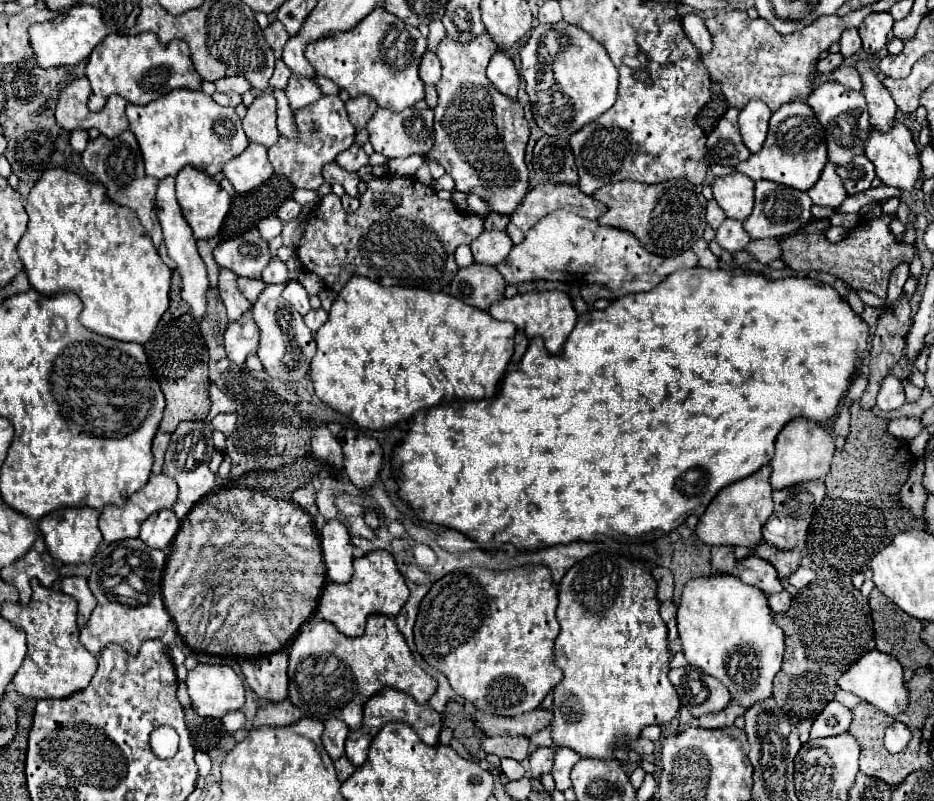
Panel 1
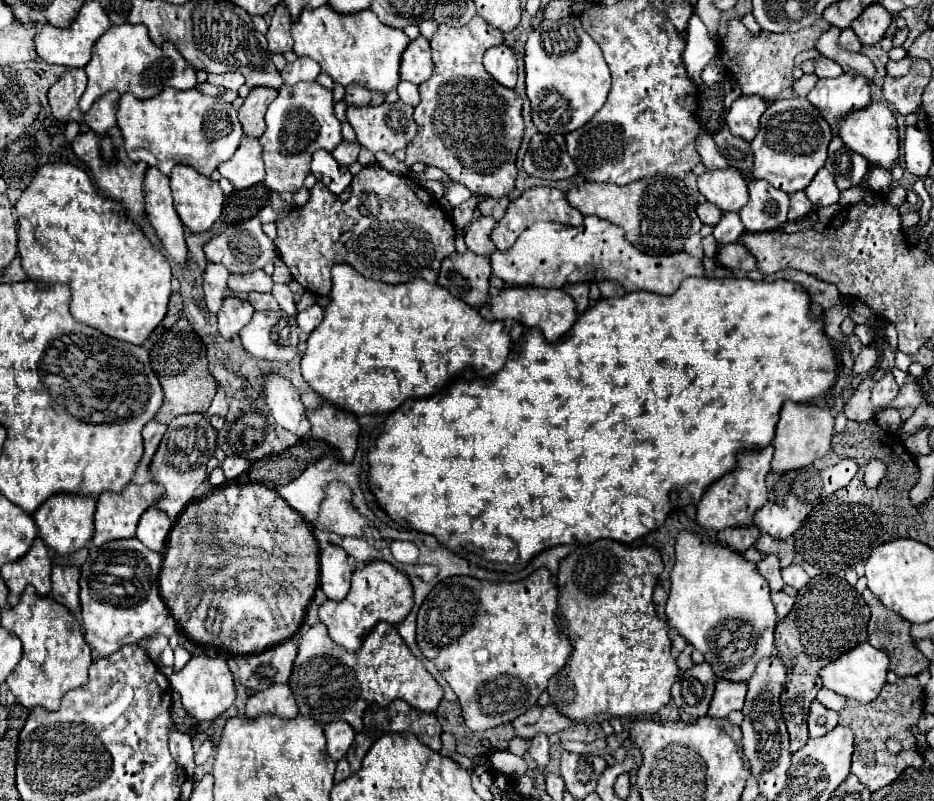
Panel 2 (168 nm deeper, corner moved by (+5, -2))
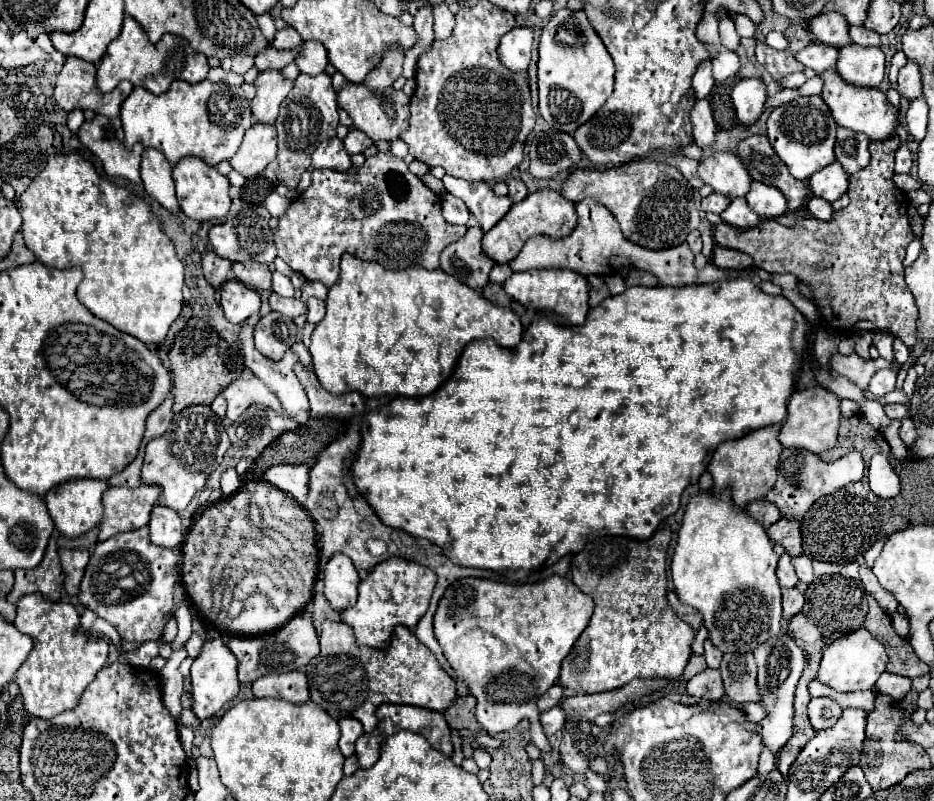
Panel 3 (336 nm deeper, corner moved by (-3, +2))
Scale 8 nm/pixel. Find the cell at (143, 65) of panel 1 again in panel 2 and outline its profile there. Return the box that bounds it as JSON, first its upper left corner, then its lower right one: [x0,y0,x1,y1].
[80,24,197,112]

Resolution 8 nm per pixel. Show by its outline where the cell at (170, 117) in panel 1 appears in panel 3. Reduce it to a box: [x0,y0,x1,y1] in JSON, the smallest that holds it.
[120,80,252,166]

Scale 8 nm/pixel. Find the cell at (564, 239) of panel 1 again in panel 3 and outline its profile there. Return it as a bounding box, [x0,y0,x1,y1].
[510,202,698,286]

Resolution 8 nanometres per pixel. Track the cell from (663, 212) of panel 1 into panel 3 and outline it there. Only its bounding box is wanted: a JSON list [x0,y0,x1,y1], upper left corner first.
[560,160,700,250]

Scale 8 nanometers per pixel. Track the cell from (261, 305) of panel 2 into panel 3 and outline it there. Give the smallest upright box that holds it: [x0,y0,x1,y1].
[270,294,306,318]

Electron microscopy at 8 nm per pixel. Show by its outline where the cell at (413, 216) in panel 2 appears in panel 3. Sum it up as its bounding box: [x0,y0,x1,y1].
[274,152,466,286]

